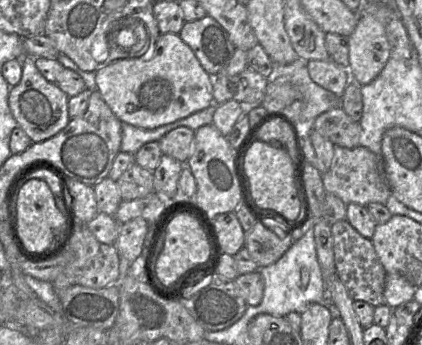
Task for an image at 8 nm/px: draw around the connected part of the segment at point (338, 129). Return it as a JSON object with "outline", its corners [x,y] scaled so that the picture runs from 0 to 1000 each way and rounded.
{"outline":[[[810,310],[763,328],[732,365],[796,423],[818,429],[851,423],[855,362],[836,351]]]}

